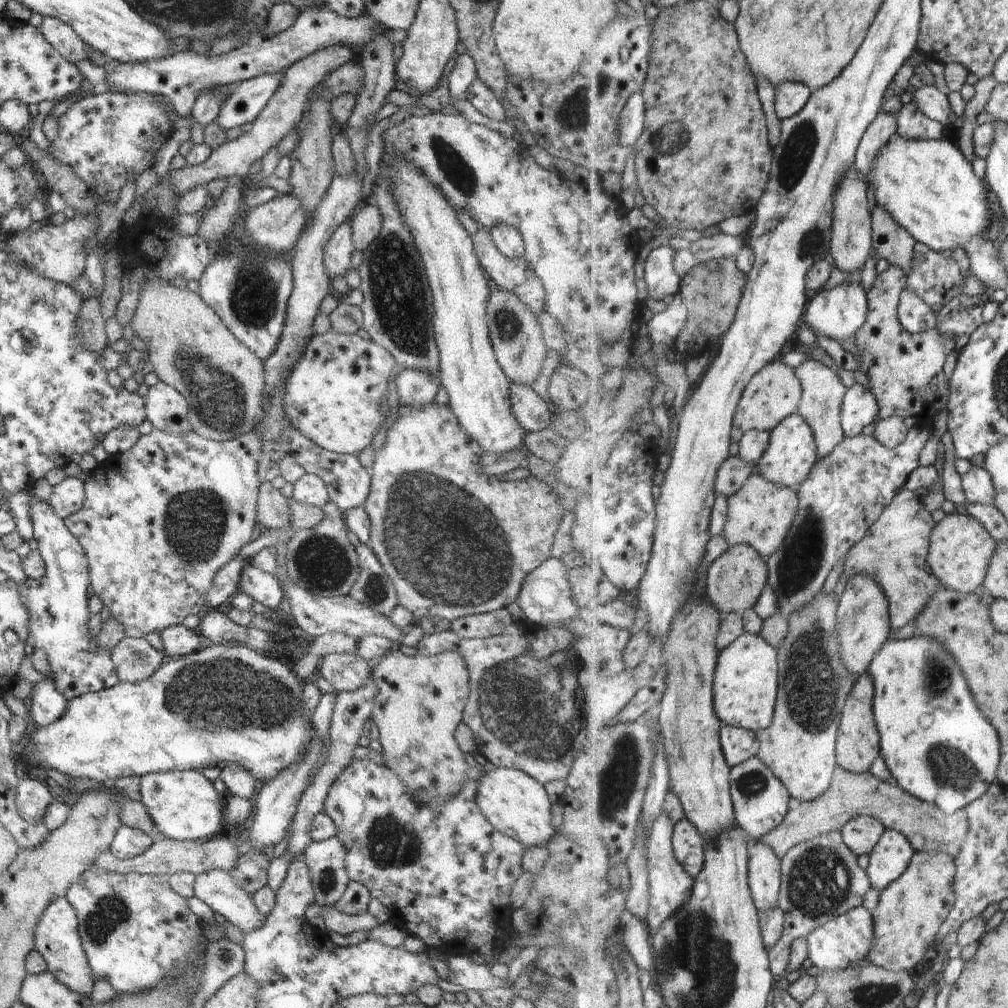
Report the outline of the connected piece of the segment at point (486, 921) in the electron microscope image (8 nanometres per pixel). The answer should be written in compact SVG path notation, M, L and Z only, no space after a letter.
M369 759L353 761L341 770L335 781L329 786L323 810L334 822L336 827L335 836L346 849L345 867L350 881L363 884L378 902L381 902L388 911L389 921L394 923L400 930L408 935L418 937L428 947L434 947L442 954L464 954L468 955L475 952L483 944L502 944L508 940L510 932L504 930L503 919L504 910L510 910L509 894L514 883L522 874L522 855L524 846L516 839L503 835L486 817L482 814L476 804L477 782L468 779L462 790L452 799L447 801L433 801L428 805L417 803L409 793L405 792L405 786L401 783L398 775L392 772L386 765L379 765Z

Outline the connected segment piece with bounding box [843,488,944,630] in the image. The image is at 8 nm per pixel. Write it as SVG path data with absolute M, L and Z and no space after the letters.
M902 489L880 520L870 528L869 534L850 549L843 568L848 580L860 573L868 573L885 588L893 630L904 628L912 620L915 622L915 618L944 585L929 563L931 536L939 524L933 512L926 510L922 499L913 490Z

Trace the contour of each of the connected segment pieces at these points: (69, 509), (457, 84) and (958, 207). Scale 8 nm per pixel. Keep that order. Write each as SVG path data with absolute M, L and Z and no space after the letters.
M64 476L64 480L53 487L47 502L54 512L64 520L83 507L84 497L84 483L78 477Z
M456 51L451 58L457 60L457 63L445 78L445 82L449 85L450 96L452 100L453 97L466 99L472 82L478 76L474 59L467 52L458 54Z
M897 134L880 151L869 182L875 189L876 206L883 206L918 243L926 243L934 250L951 251L964 247L975 236L988 234L994 215L990 212L988 182L978 178L970 159L954 142L945 139L909 139Z

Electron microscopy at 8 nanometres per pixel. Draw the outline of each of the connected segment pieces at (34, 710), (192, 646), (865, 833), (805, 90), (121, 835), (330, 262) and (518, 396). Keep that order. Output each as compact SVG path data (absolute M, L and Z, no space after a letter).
M48 679L34 684L29 692L30 714L32 725L50 724L62 716L66 710L67 700Z
M172 625L160 633L162 646L167 659L185 657L193 652L206 648L208 641L203 635L198 635L194 630L184 625Z
M862 815L853 818L843 830L846 844L859 856L872 854L887 831L887 826L877 817Z
M784 81L775 87L775 108L778 118L786 120L796 116L813 95L810 85L802 81Z
M122 824L116 831L109 851L117 859L129 859L142 854L152 843L152 838L141 830Z
M350 219L340 224L323 248L323 263L329 280L334 276L345 276L346 271L351 268L350 256L355 248L349 222Z
M510 382L509 393L511 411L524 431L535 433L550 428L554 413L531 387Z

